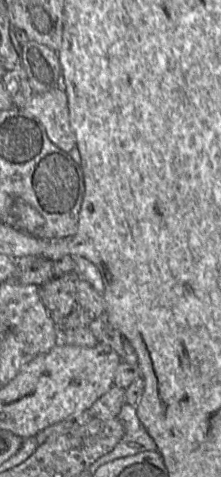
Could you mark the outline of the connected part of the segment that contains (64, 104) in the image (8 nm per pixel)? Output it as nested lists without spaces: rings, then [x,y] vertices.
[[[54,89],[45,93],[35,93],[18,109],[37,118],[48,138],[61,150],[68,153],[76,146],[76,138],[69,121],[68,99],[64,90]]]

